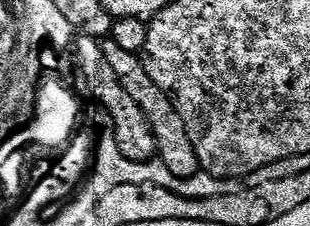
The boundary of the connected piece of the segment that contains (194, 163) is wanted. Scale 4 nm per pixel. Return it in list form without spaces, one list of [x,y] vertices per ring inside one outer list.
[[[111,40],[102,41],[101,47],[111,64],[111,69],[115,71],[115,76],[119,76],[119,84],[123,84],[127,96],[131,96],[131,100],[135,100],[135,104],[139,104],[139,108],[147,116],[151,132],[155,136],[157,158],[167,164],[167,172],[171,172],[171,176],[176,178],[195,177],[201,170],[199,156],[195,156],[195,144],[191,144],[191,136],[169,95],[157,87],[155,80],[151,80],[144,61],[138,55],[119,48],[119,44]]]

